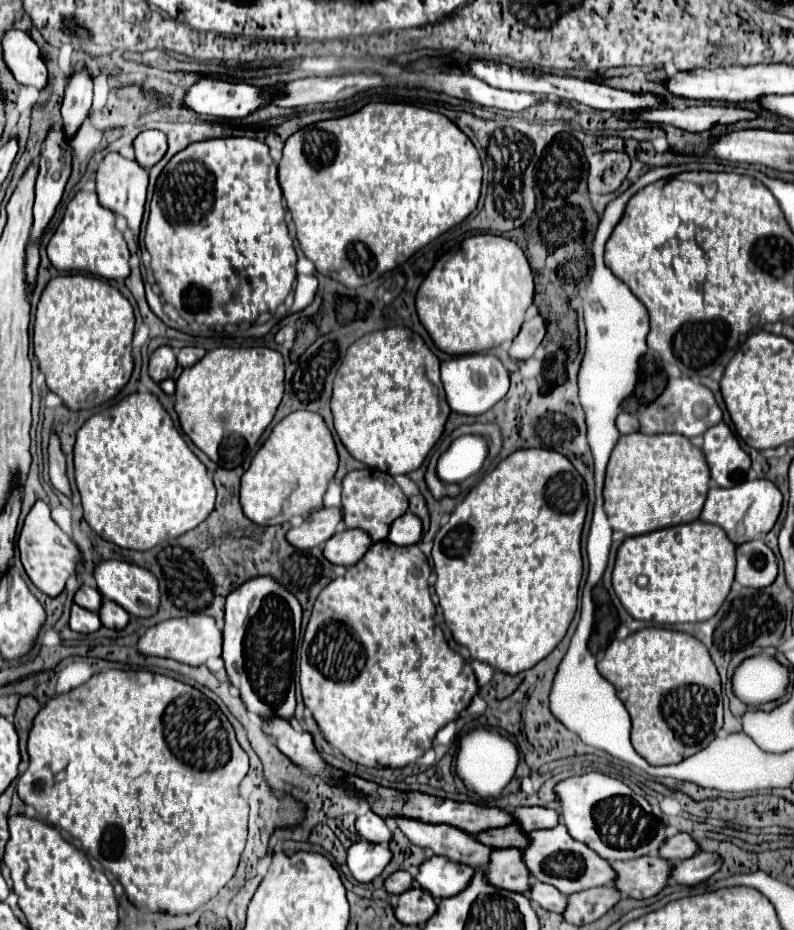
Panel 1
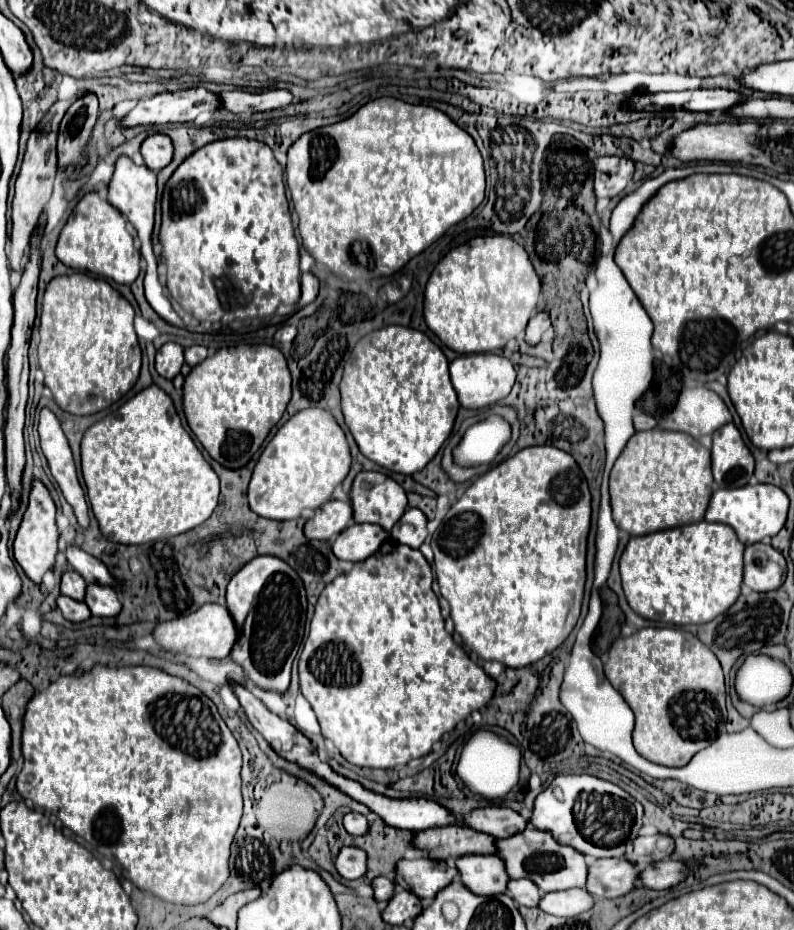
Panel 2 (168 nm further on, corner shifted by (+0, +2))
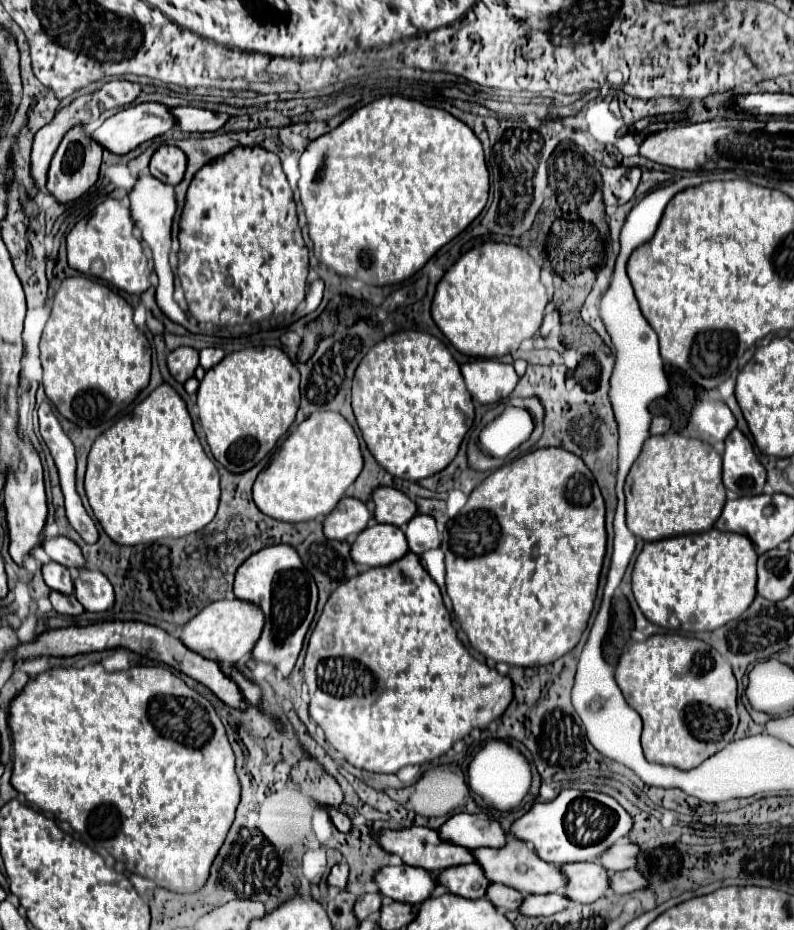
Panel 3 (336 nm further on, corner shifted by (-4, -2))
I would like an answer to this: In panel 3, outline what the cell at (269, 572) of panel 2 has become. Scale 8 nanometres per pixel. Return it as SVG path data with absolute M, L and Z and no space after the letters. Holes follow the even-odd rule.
M281 543L265 547L253 553L235 575L235 597L243 601L257 603L265 613L263 633L253 649L253 657L257 661L273 663L283 677L291 673L299 651L303 647L303 639L309 631L309 625L315 617L317 607L317 585L313 575L303 567L303 561L295 547Z

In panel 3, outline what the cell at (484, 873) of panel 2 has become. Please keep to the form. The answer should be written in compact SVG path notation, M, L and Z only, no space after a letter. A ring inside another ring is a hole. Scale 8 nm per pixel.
M477 863L449 867L437 875L437 883L443 885L449 893L465 899L485 897L485 887L489 885L489 881L485 881L485 875L481 867L477 867Z

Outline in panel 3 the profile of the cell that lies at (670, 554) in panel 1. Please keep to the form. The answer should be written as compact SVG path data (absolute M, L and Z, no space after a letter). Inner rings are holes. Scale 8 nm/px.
M709 529L705 533L691 533L653 541L643 547L633 567L633 593L643 615L665 629L674 632L715 631L725 623L737 619L757 595L757 553L751 539L737 533L723 533Z

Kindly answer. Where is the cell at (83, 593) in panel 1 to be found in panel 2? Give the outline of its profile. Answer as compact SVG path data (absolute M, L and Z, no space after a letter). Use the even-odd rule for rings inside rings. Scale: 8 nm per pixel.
M67 571L61 579L61 593L75 599L75 601L83 601L85 599L85 589L87 583L85 579L77 573L77 571Z

